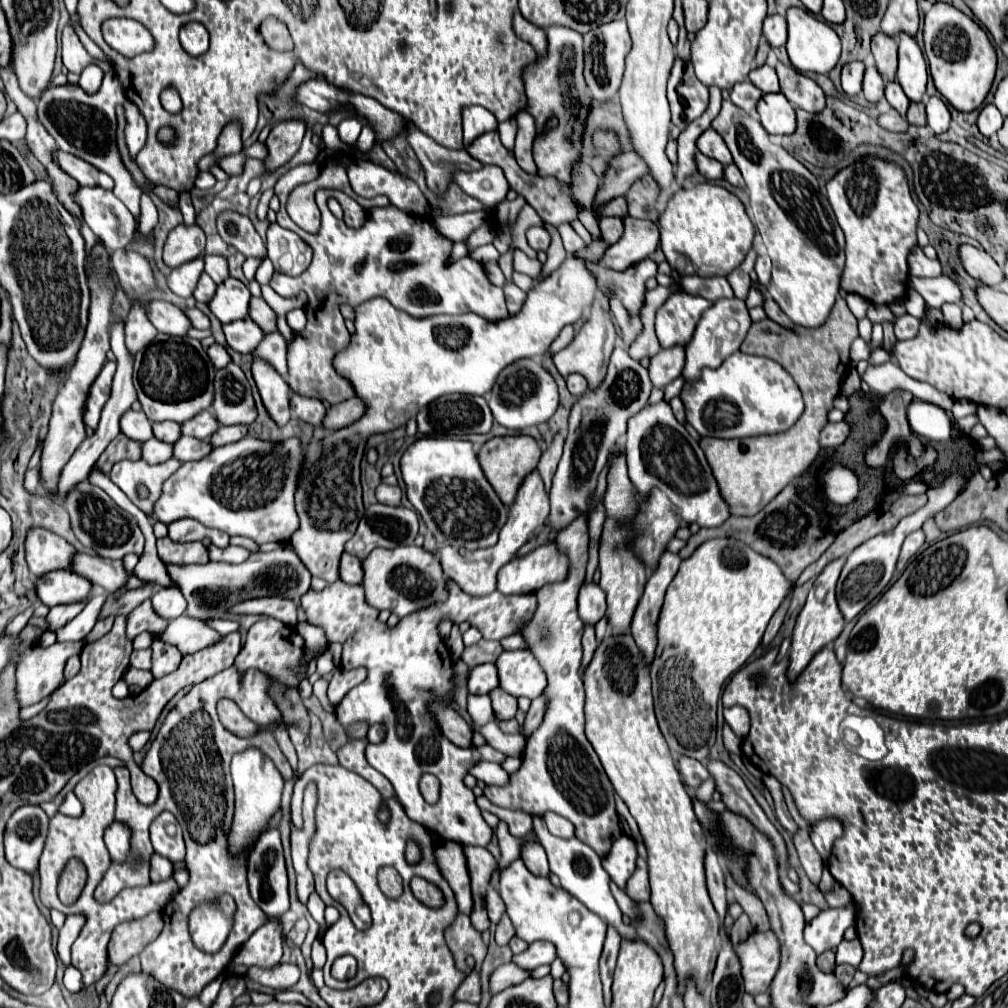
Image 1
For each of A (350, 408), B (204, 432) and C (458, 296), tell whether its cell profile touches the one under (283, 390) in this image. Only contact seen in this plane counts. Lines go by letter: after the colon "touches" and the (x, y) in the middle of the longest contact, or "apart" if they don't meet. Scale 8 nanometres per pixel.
A: apart
B: apart
C: touches (288, 385)

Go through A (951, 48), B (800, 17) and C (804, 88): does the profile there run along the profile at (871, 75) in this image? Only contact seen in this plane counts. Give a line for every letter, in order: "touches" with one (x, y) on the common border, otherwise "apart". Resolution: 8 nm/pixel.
A: apart
B: apart
C: apart

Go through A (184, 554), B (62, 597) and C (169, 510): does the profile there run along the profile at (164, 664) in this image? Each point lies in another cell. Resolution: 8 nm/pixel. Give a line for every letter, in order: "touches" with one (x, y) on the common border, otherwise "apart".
A: apart
B: apart
C: apart

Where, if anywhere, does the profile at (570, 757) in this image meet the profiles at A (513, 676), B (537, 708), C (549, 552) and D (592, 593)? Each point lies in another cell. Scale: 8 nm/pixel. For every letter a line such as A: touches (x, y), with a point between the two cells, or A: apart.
A: touches (542, 668)
B: touches (543, 716)
C: touches (567, 572)
D: touches (577, 606)

